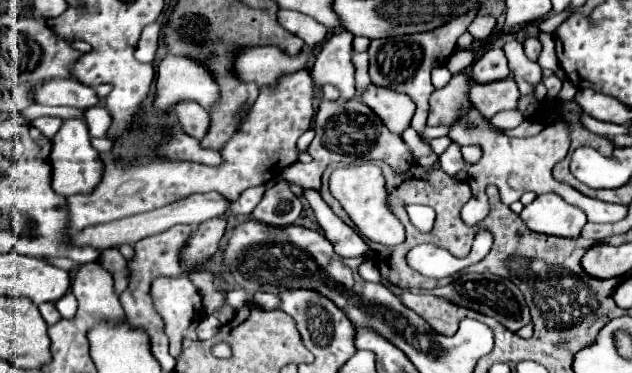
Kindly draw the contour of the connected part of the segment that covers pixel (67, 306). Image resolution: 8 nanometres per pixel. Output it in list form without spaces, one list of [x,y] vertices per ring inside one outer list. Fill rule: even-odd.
[[[66,292],[66,294],[56,302],[56,308],[58,308],[58,312],[62,314],[62,318],[72,318],[72,316],[76,314],[76,306],[78,306],[78,302],[76,302],[76,298],[74,298],[72,292]]]

